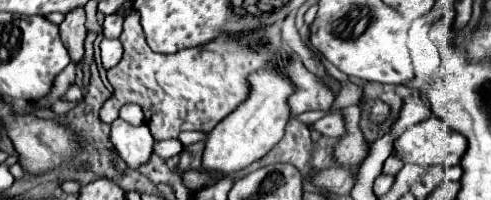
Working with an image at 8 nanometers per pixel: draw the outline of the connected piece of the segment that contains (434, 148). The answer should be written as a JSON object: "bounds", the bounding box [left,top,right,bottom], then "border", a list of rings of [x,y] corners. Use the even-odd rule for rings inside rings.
{"bounds":[393,116,467,168],"border":[[[431,116],[411,128],[407,128],[397,140],[395,140],[395,150],[393,154],[397,158],[401,158],[403,162],[411,162],[411,164],[419,164],[423,168],[431,166],[431,164],[439,164],[443,168],[449,168],[449,166],[455,166],[459,164],[463,152],[467,148],[467,140],[459,134],[459,132],[453,132],[441,118],[437,116]]]}

